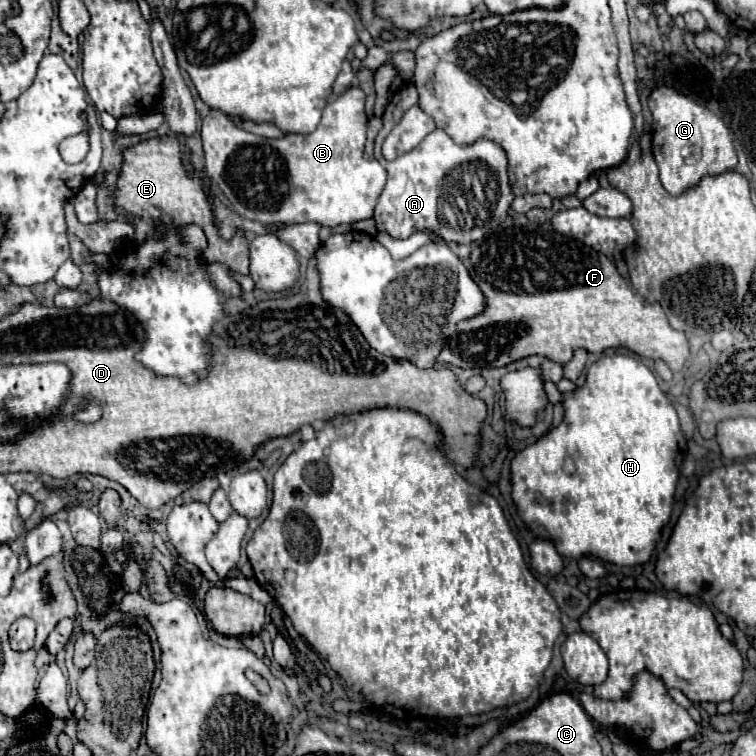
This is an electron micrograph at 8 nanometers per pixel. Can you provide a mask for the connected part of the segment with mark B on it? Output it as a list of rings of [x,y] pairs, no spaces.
[[[350,87],[348,91],[344,91],[342,95],[338,95],[338,99],[332,99],[326,103],[324,111],[322,111],[322,119],[316,127],[314,133],[310,135],[294,135],[294,133],[286,133],[284,137],[280,139],[266,139],[266,137],[258,137],[254,133],[246,133],[242,129],[238,129],[222,111],[216,111],[212,109],[206,117],[204,117],[204,123],[202,123],[202,145],[204,145],[204,159],[206,159],[206,173],[210,175],[212,183],[216,183],[218,191],[222,193],[224,201],[232,207],[234,213],[238,213],[240,217],[244,219],[252,219],[252,221],[262,221],[262,223],[282,223],[282,225],[290,225],[290,223],[306,223],[306,221],[312,221],[312,223],[318,223],[318,225],[326,225],[326,227],[336,227],[336,225],[342,225],[342,223],[358,223],[358,221],[366,221],[366,219],[372,219],[372,213],[374,213],[374,207],[376,207],[376,201],[386,185],[386,169],[376,161],[366,161],[362,157],[364,153],[364,141],[366,141],[366,127],[368,127],[368,117],[366,117],[366,111],[364,111],[364,99],[366,95],[358,89],[358,87]]]

